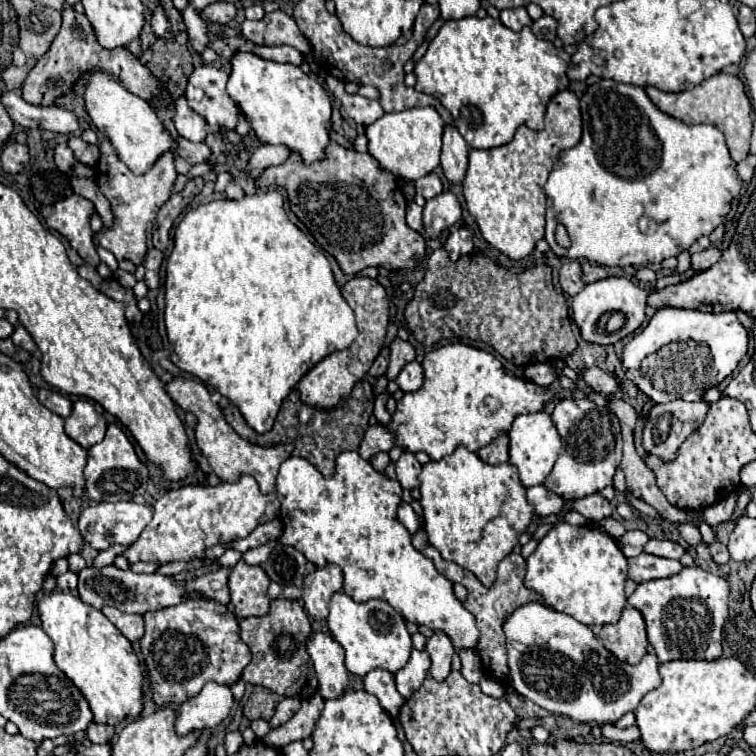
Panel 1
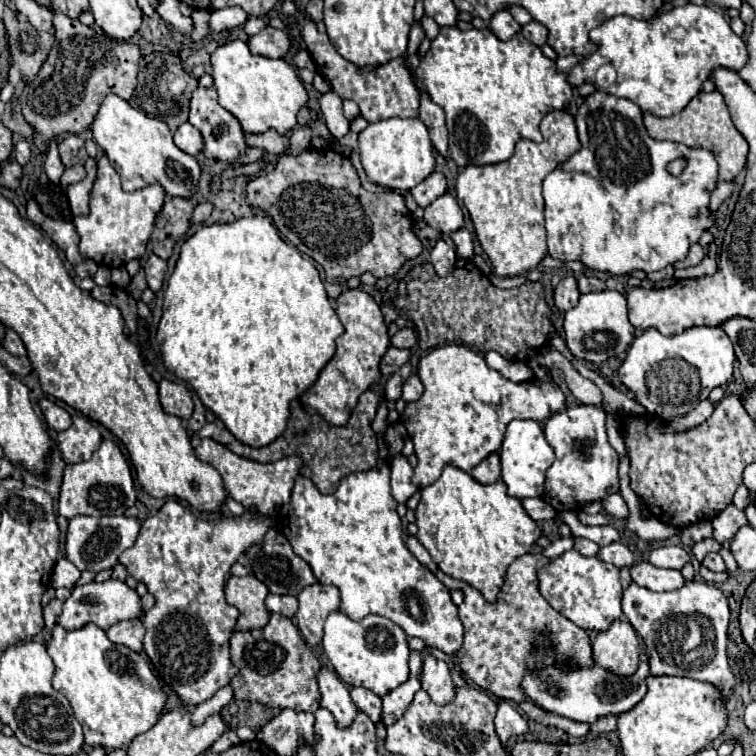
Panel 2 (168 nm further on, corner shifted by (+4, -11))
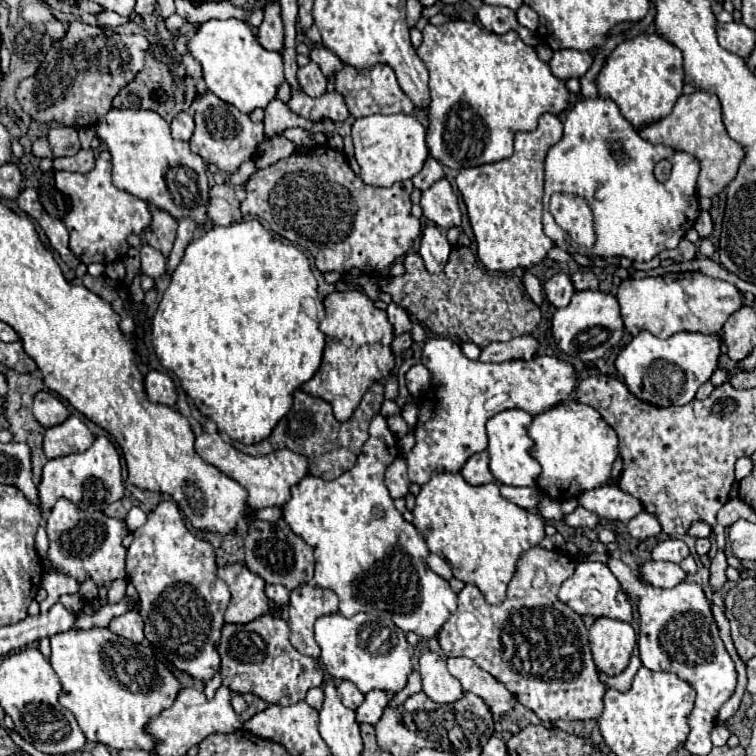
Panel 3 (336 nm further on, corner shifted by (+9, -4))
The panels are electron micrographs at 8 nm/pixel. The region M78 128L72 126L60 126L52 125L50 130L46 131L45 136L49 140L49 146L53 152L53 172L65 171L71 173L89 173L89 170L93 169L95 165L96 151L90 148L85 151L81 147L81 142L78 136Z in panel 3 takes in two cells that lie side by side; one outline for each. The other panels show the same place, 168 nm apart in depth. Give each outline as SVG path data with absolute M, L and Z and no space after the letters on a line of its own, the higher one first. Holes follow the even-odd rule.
M52 125L46 131L45 136L49 140L49 146L56 157L69 157L77 155L81 151L81 142L78 136L78 128L72 126Z
M81 148L77 155L53 158L52 170L53 172L89 173L89 170L93 169L95 165L95 155L96 151L92 148L87 151Z

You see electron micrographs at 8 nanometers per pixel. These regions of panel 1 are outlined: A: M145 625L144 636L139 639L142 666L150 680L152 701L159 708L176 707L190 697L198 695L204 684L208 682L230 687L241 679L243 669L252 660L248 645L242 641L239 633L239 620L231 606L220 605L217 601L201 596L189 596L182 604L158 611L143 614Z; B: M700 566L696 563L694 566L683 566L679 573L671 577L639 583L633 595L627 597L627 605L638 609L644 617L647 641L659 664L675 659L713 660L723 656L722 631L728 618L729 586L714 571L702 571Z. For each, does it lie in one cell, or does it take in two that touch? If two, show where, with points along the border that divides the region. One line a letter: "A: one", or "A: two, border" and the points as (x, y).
A: one
B: one

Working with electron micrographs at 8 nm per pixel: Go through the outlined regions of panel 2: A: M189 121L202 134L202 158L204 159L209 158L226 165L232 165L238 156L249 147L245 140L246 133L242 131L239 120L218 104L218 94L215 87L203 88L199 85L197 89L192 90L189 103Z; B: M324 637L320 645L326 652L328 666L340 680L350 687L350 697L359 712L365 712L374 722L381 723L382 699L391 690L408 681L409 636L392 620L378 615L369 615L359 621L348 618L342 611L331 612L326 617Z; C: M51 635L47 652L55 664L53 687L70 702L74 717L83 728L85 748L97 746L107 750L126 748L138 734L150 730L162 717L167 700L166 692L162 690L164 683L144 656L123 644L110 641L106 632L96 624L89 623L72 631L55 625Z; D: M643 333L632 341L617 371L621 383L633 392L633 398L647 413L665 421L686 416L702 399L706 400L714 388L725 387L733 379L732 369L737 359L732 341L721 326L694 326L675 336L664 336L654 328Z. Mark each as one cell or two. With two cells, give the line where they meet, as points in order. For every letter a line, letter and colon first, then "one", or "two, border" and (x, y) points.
A: one
B: two, border (350, 688), (352, 686), (366, 687), (380, 697)
C: one
D: one

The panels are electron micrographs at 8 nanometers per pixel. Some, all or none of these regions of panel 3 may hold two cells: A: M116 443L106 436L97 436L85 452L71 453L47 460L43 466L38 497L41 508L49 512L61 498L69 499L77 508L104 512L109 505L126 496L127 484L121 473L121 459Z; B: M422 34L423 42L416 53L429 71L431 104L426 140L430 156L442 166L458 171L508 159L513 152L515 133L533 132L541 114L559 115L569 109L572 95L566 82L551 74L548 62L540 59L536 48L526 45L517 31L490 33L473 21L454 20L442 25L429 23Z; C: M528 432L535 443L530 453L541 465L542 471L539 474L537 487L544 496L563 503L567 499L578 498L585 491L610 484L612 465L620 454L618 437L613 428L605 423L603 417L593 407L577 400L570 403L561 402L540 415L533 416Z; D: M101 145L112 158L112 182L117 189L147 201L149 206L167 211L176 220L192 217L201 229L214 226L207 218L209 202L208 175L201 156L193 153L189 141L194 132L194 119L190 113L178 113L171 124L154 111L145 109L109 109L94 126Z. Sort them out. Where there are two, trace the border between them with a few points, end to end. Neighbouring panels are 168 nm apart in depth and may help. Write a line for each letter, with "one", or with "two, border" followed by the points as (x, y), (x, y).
A: one
B: one
C: one
D: two, border (170, 124), (171, 134), (175, 138), (187, 142)

